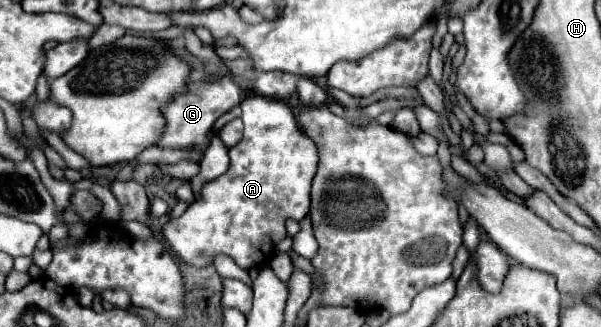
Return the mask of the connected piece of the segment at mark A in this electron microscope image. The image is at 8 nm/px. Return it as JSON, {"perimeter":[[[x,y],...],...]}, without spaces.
{"perimeter":[[[248,95],[240,107],[244,137],[228,149],[228,171],[204,183],[188,209],[162,229],[168,247],[194,267],[208,267],[216,255],[226,255],[246,271],[260,269],[270,263],[276,245],[286,237],[286,221],[302,221],[310,209],[310,183],[318,165],[318,149],[300,131],[290,107],[262,95]]]}

